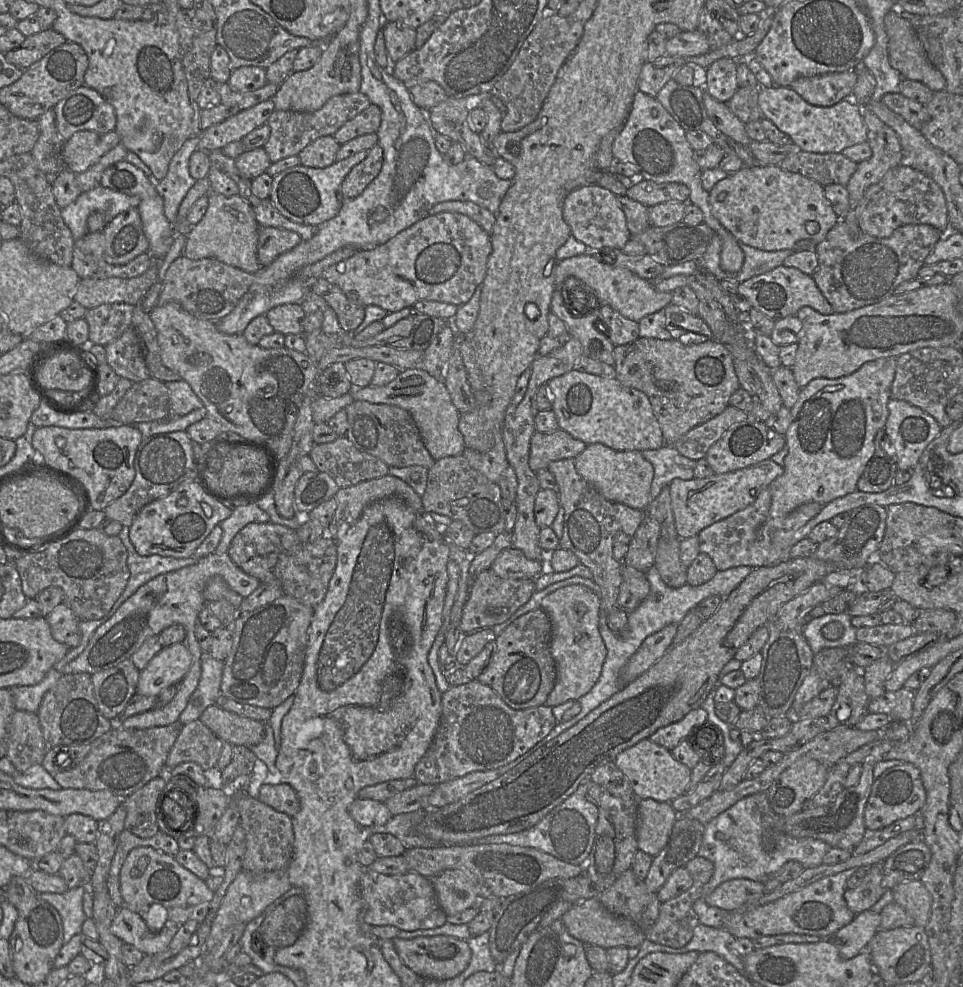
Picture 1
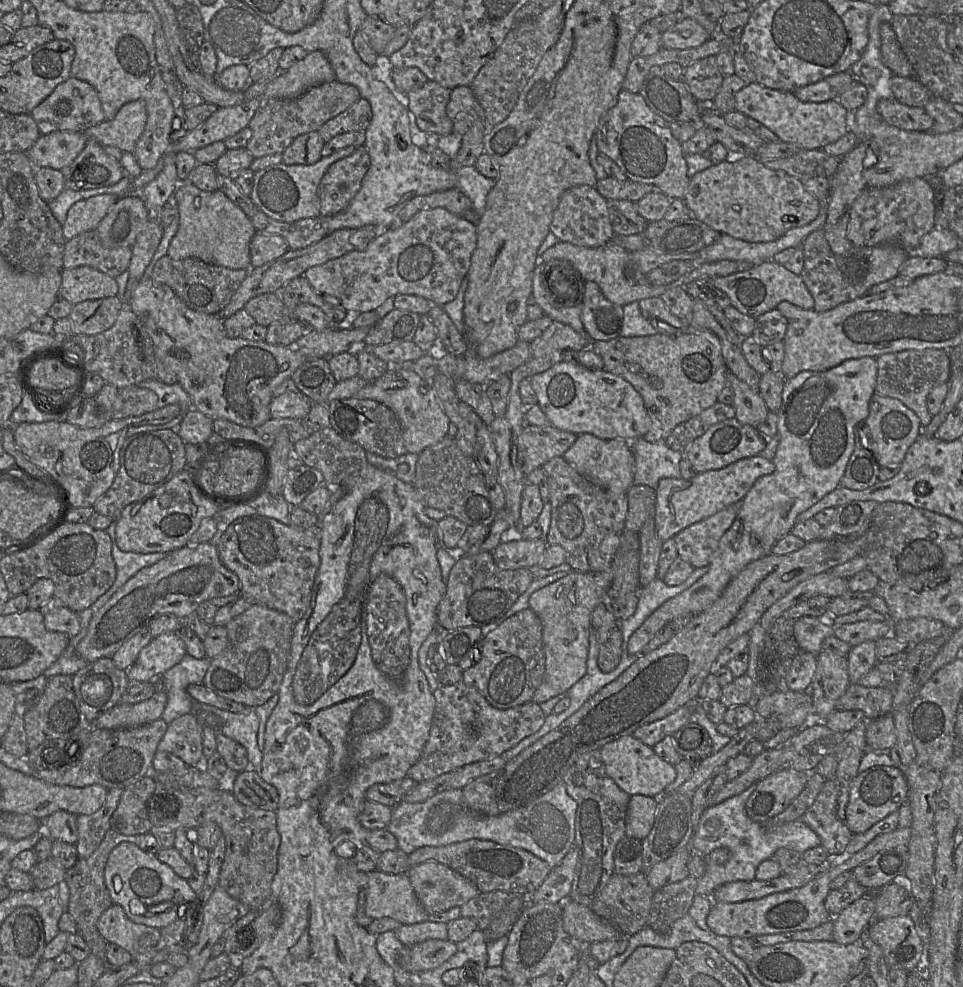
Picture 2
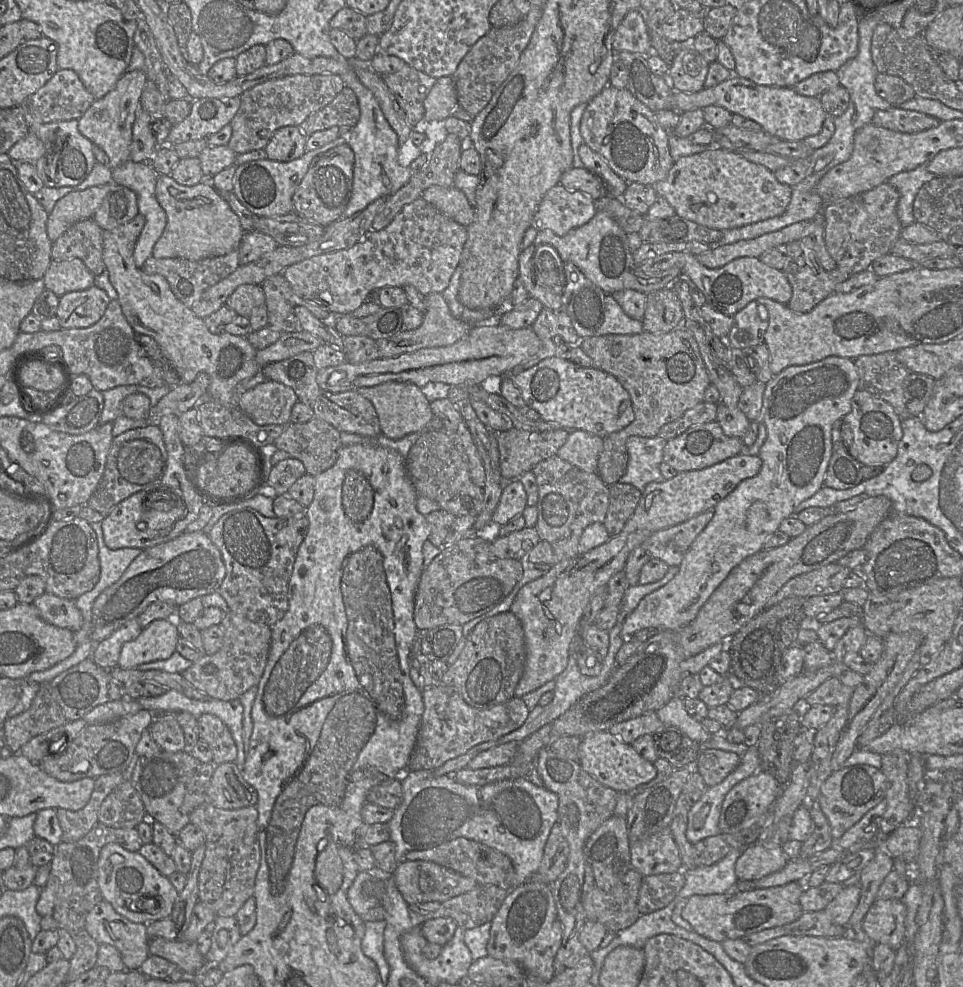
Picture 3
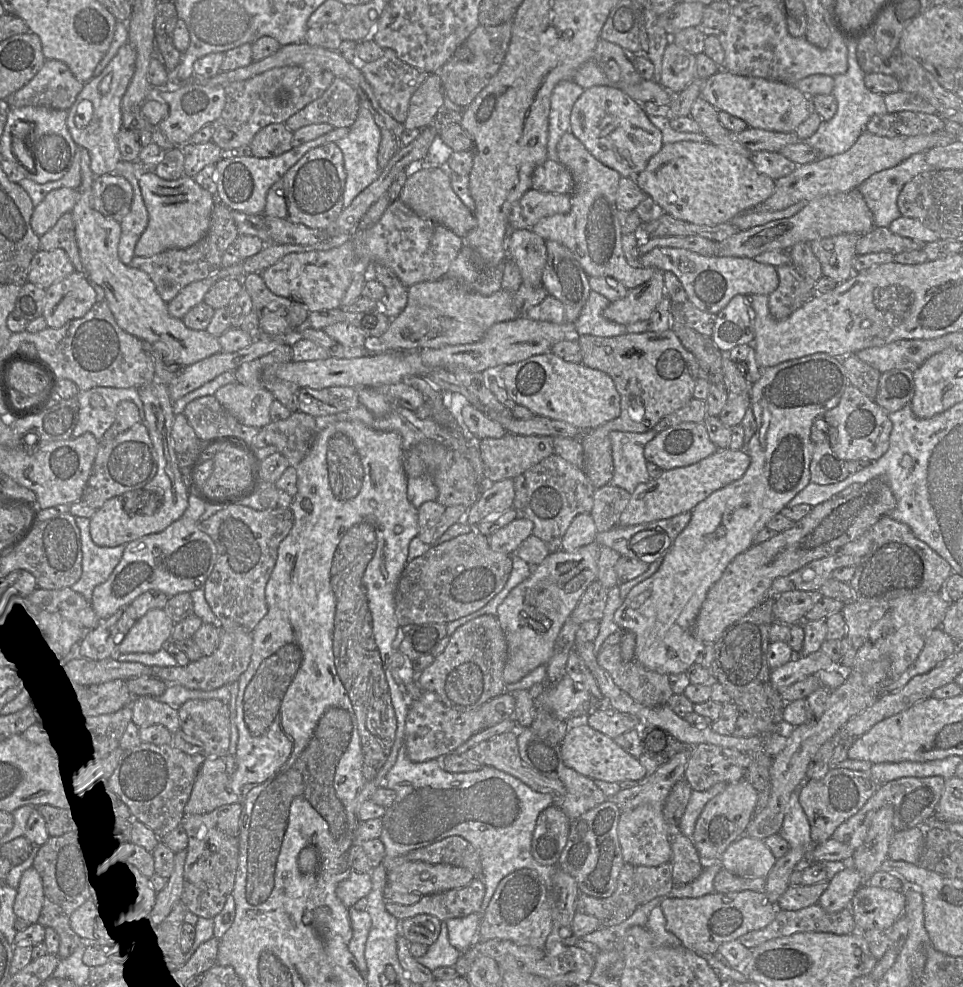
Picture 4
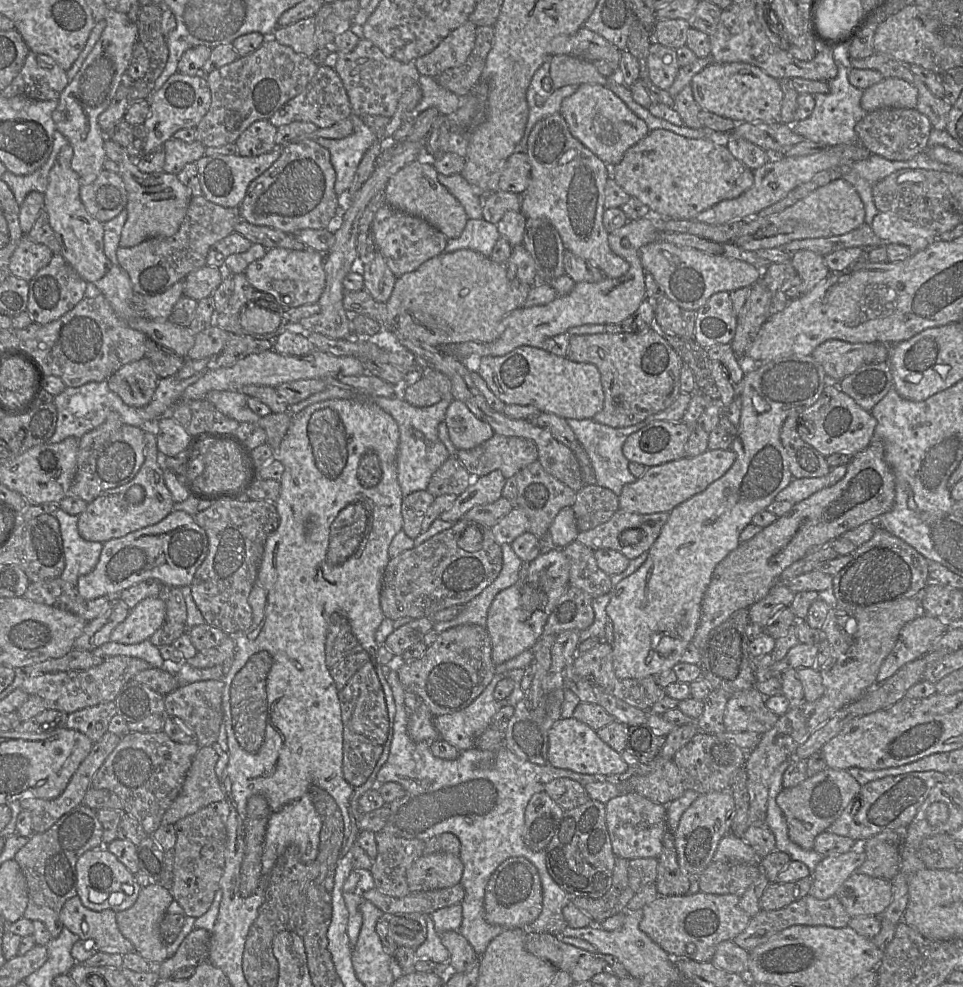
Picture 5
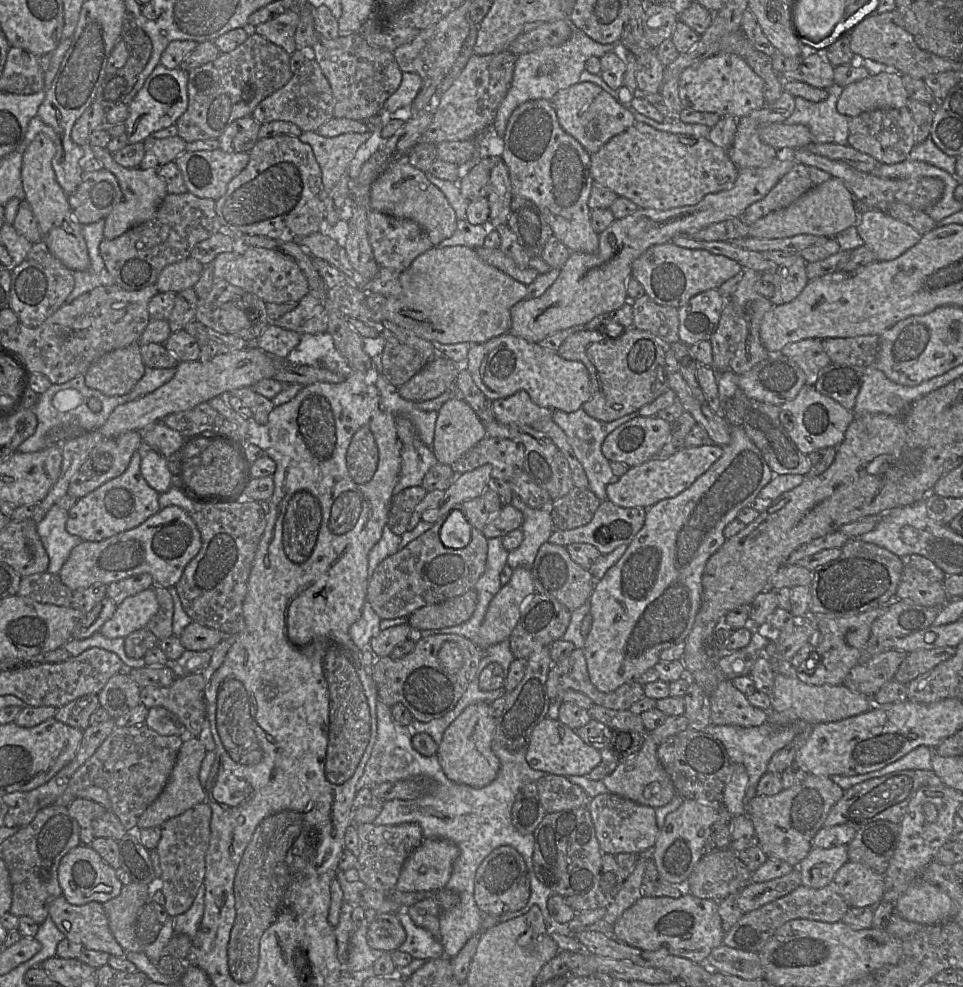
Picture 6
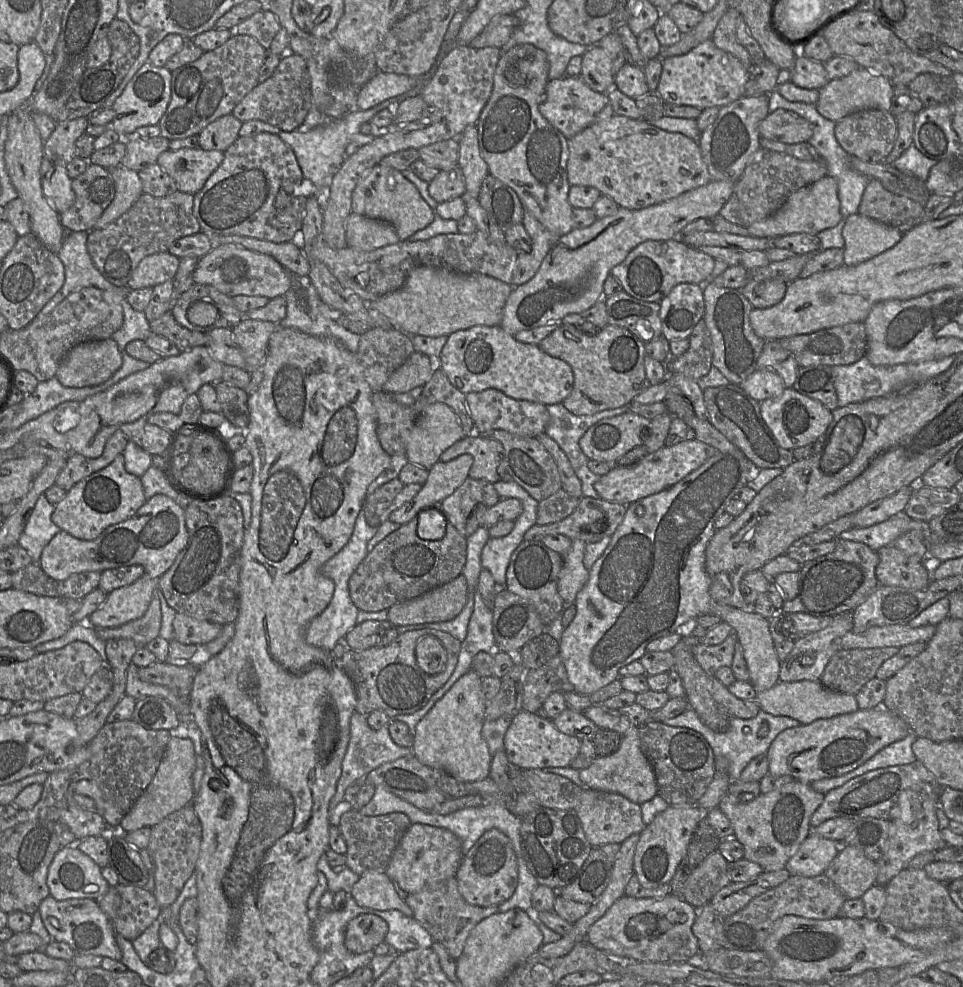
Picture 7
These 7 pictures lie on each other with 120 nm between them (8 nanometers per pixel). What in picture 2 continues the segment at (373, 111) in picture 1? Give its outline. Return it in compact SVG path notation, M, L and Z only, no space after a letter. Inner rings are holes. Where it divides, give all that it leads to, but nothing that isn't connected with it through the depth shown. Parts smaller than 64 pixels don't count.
M360 98L349 108L324 123L317 132L325 142L333 137L352 131L364 131L372 121L372 108L370 103Z

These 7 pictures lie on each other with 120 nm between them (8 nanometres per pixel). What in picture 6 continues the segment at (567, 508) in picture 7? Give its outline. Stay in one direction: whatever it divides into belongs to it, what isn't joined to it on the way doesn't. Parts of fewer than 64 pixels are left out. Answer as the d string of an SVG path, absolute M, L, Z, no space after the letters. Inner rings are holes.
M572 489L567 495L553 500L551 520L553 530L570 530L588 524L602 500L589 489Z

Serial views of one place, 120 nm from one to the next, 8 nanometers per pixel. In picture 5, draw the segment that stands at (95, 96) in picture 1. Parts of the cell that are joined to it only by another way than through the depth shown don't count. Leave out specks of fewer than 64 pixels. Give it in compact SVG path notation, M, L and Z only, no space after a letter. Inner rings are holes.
M30 51L21 71L2 94L38 101L58 100L68 82L66 71L52 58Z

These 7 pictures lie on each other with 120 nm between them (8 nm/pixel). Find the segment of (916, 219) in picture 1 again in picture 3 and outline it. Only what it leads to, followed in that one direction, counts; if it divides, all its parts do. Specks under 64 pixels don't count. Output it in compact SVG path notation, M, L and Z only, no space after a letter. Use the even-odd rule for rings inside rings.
M886 182L871 190L825 204L822 209L824 240L838 269L850 274L860 273L869 270L874 260L890 254L903 229L897 216L899 198L897 189Z

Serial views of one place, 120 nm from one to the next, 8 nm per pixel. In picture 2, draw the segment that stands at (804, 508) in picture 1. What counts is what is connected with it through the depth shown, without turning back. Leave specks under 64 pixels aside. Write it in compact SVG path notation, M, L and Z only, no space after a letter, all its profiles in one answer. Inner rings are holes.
M741 501L677 533L673 540L678 558L694 568L706 567L721 537L734 522L740 506Z

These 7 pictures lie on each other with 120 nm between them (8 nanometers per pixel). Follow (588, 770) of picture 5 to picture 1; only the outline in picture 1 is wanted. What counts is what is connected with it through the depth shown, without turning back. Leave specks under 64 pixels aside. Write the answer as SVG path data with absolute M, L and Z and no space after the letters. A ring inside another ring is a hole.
M649 739L639 741L634 746L617 755L613 763L628 780L633 794L638 799L653 799L670 803L688 790L691 769L678 762L667 748Z

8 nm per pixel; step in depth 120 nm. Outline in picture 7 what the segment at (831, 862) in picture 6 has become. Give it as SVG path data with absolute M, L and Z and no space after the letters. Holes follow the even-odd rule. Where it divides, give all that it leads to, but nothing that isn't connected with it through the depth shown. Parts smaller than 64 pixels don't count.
M811 832L788 860L785 868L791 875L821 875L838 855L841 845L841 841L830 840Z

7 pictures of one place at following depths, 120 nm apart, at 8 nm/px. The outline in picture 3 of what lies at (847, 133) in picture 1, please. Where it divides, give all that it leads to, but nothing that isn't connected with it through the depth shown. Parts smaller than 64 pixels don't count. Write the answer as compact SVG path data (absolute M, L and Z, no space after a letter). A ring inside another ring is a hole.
M736 74L714 87L704 87L694 93L674 91L673 109L685 112L707 106L721 106L732 114L739 114L758 123L768 134L786 141L802 141L818 134L828 115L819 97L798 94L792 87L760 85Z

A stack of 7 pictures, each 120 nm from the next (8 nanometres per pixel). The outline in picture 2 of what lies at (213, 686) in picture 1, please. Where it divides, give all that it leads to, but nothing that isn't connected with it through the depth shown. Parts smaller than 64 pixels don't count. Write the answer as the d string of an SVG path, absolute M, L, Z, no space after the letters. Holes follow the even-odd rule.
M186 654L182 660L165 671L159 678L154 680L154 683L161 685L161 690L166 694L166 705L161 716L161 719L168 724L187 713L195 713L198 703L188 694L186 691L190 684L202 684L204 676L210 665L210 658L205 657L202 659L195 658L189 654Z

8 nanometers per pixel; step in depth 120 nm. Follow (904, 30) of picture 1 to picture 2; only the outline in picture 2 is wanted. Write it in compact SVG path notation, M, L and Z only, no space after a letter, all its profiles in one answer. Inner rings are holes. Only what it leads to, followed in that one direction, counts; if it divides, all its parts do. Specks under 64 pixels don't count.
M890 22L880 24L882 62L899 76L914 77L913 67L901 48Z

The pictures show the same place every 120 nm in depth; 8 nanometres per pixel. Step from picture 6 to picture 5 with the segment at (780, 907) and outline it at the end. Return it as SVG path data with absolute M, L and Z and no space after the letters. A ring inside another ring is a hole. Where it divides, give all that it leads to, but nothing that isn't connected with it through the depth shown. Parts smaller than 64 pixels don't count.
M808 894L781 909L759 911L755 916L751 917L745 930L732 940L737 946L750 952L757 946L768 941L778 932L794 925L844 928L848 927L850 919L851 916L847 913L837 895L821 900Z

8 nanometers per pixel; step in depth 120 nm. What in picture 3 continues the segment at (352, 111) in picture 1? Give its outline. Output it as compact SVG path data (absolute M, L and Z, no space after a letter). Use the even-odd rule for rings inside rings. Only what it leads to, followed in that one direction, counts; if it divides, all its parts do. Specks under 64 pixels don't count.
M335 74L288 75L254 86L239 96L241 103L237 113L229 124L232 135L227 146L237 154L264 149L276 130L286 126L300 127L301 123L309 115L328 105L345 86L343 79Z

